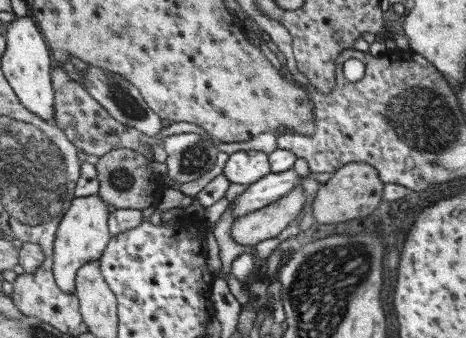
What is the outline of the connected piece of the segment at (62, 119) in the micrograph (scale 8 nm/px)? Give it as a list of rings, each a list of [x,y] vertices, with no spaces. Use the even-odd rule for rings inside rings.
[[[55,68],[51,73],[51,82],[54,90],[54,109],[53,119],[57,123],[58,129],[66,135],[66,138],[80,151],[87,155],[96,155],[102,157],[105,153],[118,148],[136,150],[146,156],[150,167],[154,173],[163,175],[167,173],[165,163],[156,162],[148,151],[148,148],[154,145],[164,145],[164,139],[170,135],[182,135],[182,133],[196,133],[202,137],[208,136],[203,127],[190,122],[171,122],[171,126],[162,129],[160,134],[150,137],[144,136],[144,133],[137,131],[128,125],[120,123],[106,111],[98,101],[96,101],[87,89],[78,81],[72,81],[64,68]]]

